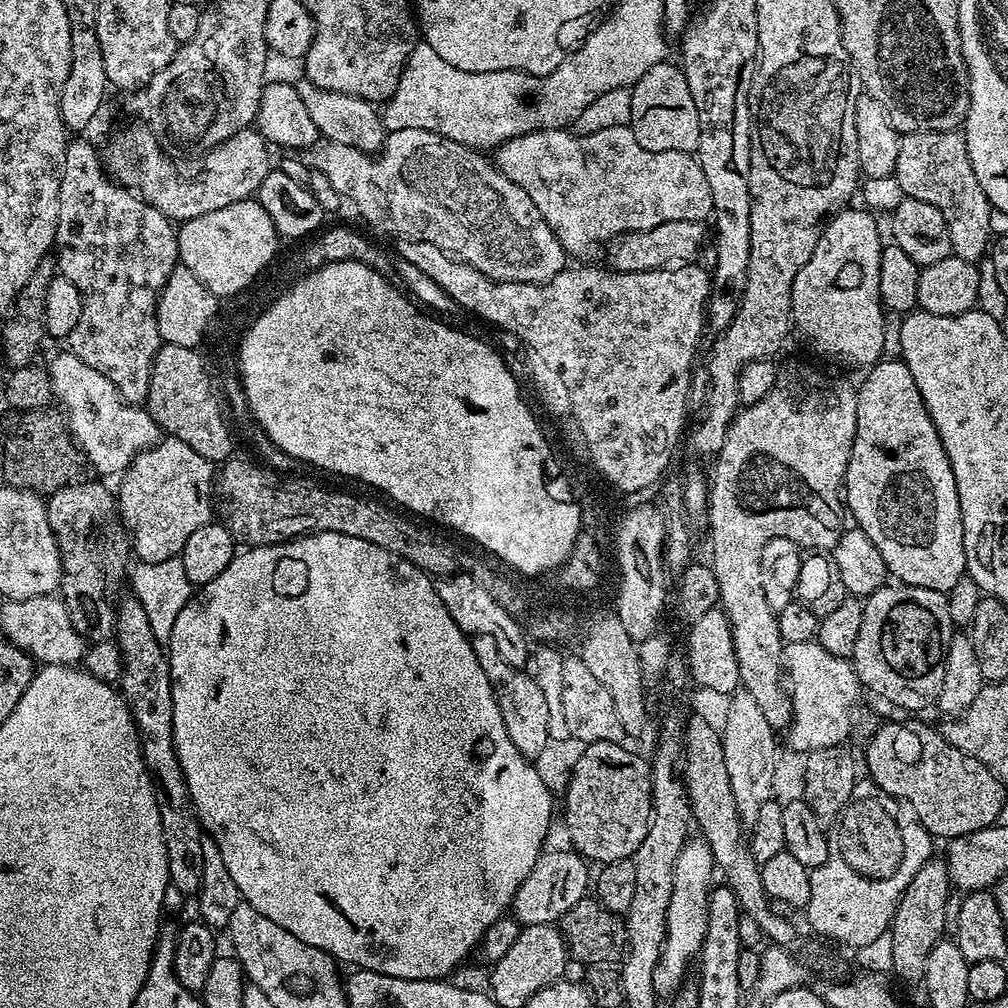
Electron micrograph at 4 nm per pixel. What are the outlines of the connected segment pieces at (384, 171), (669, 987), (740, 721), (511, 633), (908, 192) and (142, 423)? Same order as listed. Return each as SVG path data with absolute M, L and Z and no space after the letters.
M417 128L388 132L383 148L375 154L323 138L299 153L301 162L308 169L330 178L330 186L334 186L341 197L348 199L349 196L370 223L388 232L397 232L400 238L434 242L434 246L443 252L451 252L457 260L465 260L474 266L474 270L496 282L544 284L564 271L564 247L558 242L554 230L550 230L546 218L538 214L538 206L530 202L530 194L526 194L522 186L510 182L510 178L484 156L487 155L442 134Z
M703 838L689 839L674 866L674 890L666 916L666 938L660 947L658 966L654 970L654 990L658 994L675 994L689 975L688 963L700 955L708 925L708 894L714 887L714 865L711 848Z
M733 692L727 704L720 737L726 758L726 774L730 778L730 790L734 790L734 806L738 808L741 821L751 826L754 818L758 818L758 810L774 796L772 783L776 780L777 733L770 722L766 722L758 702L754 702L748 692Z
M453 574L437 579L435 586L438 598L442 598L442 606L446 606L450 618L454 618L454 622L465 634L469 637L490 634L490 638L494 638L494 643L498 646L498 654L502 654L502 658L506 658L510 666L524 668L527 660L529 663L528 645L530 644L523 629L518 622L514 622L514 618L506 610L498 606L498 603L474 582L473 578L465 574Z
M963 131L906 132L901 135L896 163L897 189L905 197L920 199L941 211L952 243L951 255L980 262L994 239L991 218L994 206L986 198L974 174Z
M63 351L46 364L55 403L62 409L68 432L83 452L85 461L91 467L93 464L101 477L119 477L139 452L162 439L162 429L156 425L147 407L127 404L106 374L98 374L98 370L86 366L86 362L72 351Z

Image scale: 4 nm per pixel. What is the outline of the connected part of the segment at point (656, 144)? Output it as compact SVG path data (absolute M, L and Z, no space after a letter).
M665 62L650 66L650 70L646 70L646 74L642 74L642 78L638 78L638 82L632 85L630 91L632 94L630 98L630 127L634 138L638 138L638 146L642 146L642 150L651 152L678 150L679 152L695 153L700 133L698 110L694 110L694 97L690 94L690 86L684 77L684 69L679 63Z

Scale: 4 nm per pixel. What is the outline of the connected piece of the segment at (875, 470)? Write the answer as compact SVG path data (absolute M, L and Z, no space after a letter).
M881 358L871 365L863 373L863 376L864 381L859 381L856 393L858 398L858 426L854 434L854 446L850 454L850 462L846 466L846 474L842 485L842 496L846 501L847 511L850 516L850 511L852 511L852 516L856 519L853 520L855 527L864 532L866 538L870 538L870 542L874 542L874 546L878 546L878 554L882 554L882 562L886 562L889 573L899 583L909 584L910 586L922 586L926 590L938 590L947 594L954 586L954 582L958 582L966 575L968 566L966 554L964 553L964 527L962 526L962 514L960 513L960 499L958 498L958 490L954 482L954 470L950 466L950 458L942 446L942 438L938 434L934 422L926 410L922 394L914 382L914 374L910 374L910 370L904 365L903 359Z

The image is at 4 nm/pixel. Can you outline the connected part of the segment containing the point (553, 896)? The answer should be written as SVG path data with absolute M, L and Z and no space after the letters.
M545 850L536 859L534 870L530 870L530 874L526 874L522 886L518 886L510 905L511 915L517 924L521 926L556 924L564 917L566 910L570 910L570 906L574 906L589 895L589 865L579 852L567 851L551 852L551 850Z

